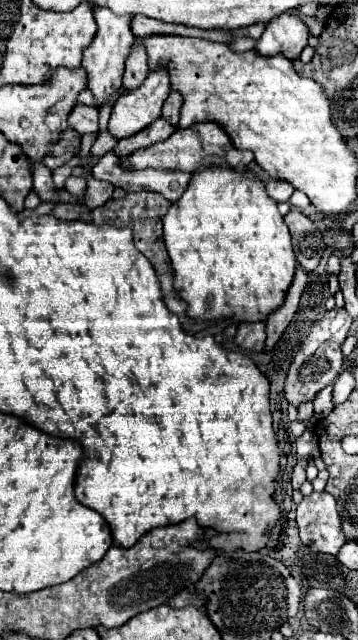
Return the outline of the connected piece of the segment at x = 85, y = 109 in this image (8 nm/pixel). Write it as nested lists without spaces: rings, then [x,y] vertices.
[[[74,106],[68,118],[68,126],[80,136],[98,132],[98,110],[94,106]]]

